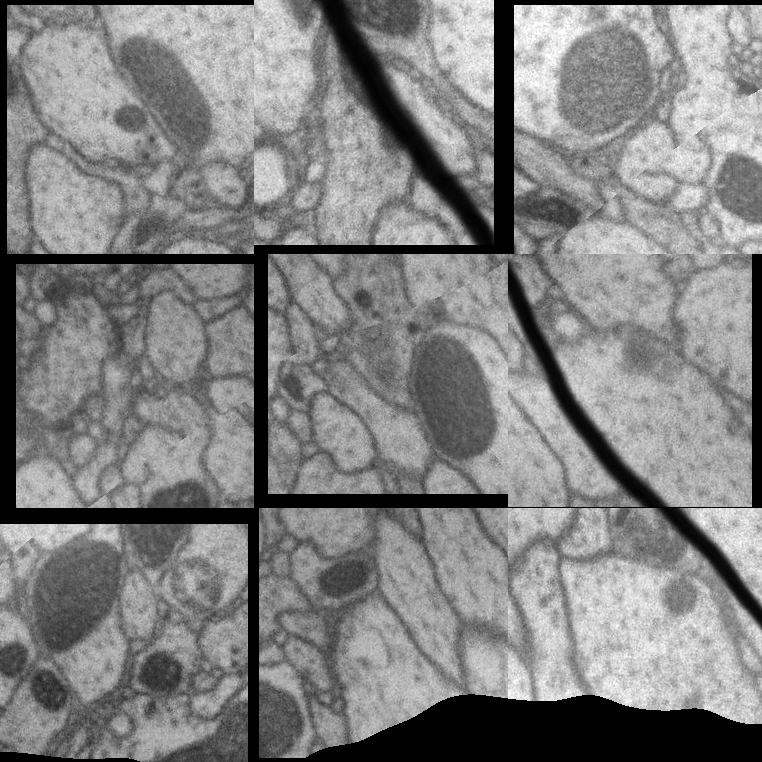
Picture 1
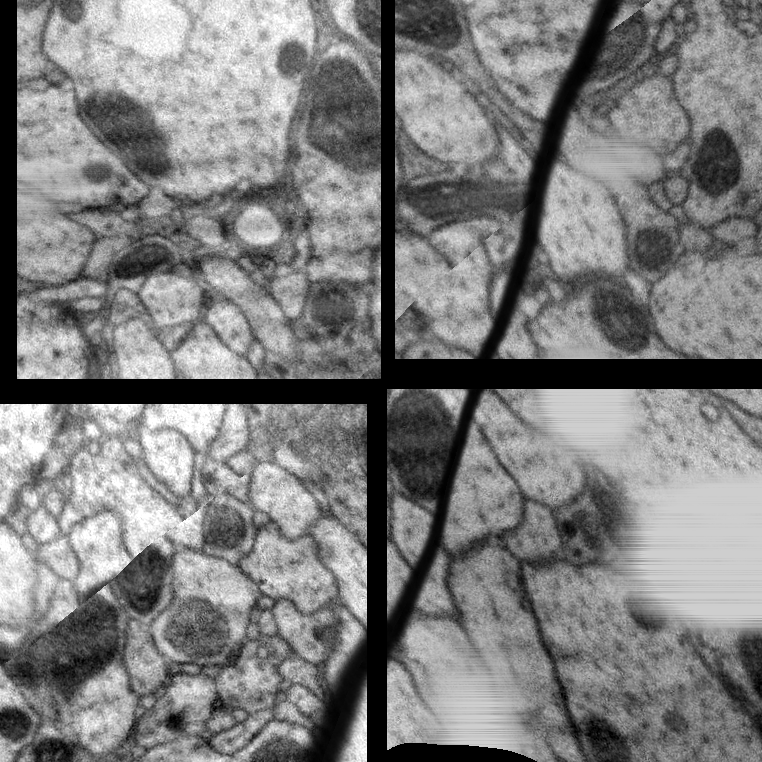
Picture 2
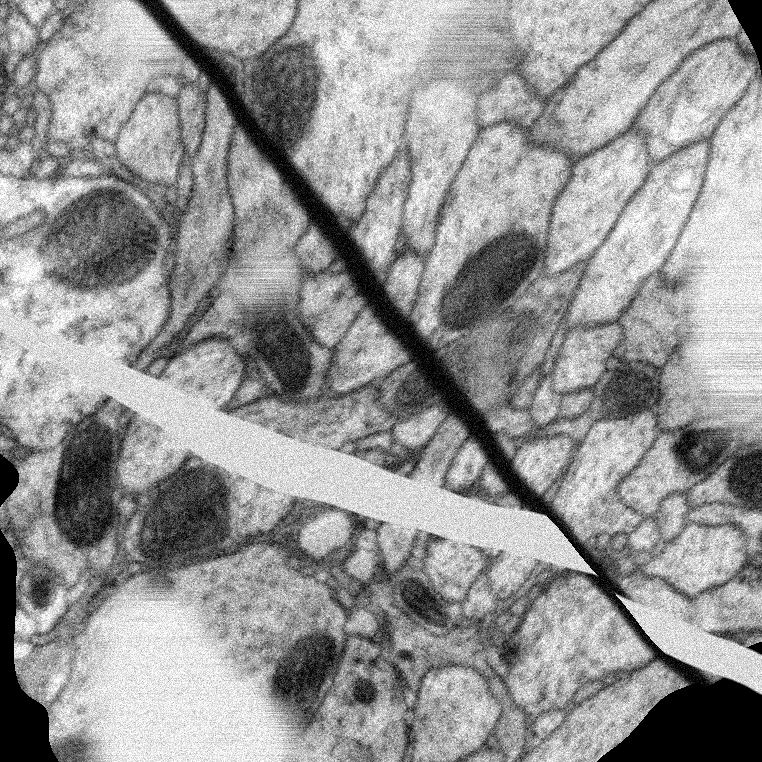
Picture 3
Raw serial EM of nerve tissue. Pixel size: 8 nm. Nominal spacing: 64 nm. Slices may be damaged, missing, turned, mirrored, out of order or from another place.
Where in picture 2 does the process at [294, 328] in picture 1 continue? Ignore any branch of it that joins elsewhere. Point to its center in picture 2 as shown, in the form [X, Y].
[235, 437]

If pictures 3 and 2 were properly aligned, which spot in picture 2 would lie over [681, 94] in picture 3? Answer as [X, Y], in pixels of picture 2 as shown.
[453, 653]

